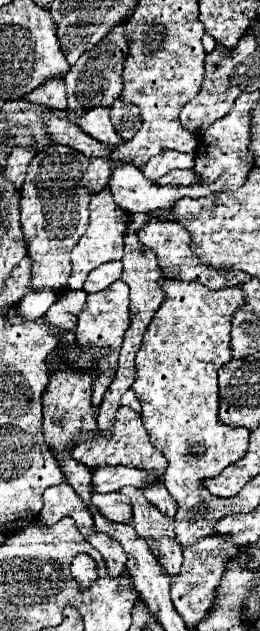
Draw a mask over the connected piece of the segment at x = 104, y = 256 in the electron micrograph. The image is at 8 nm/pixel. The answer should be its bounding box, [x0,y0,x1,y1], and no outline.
[68,188,130,290]

